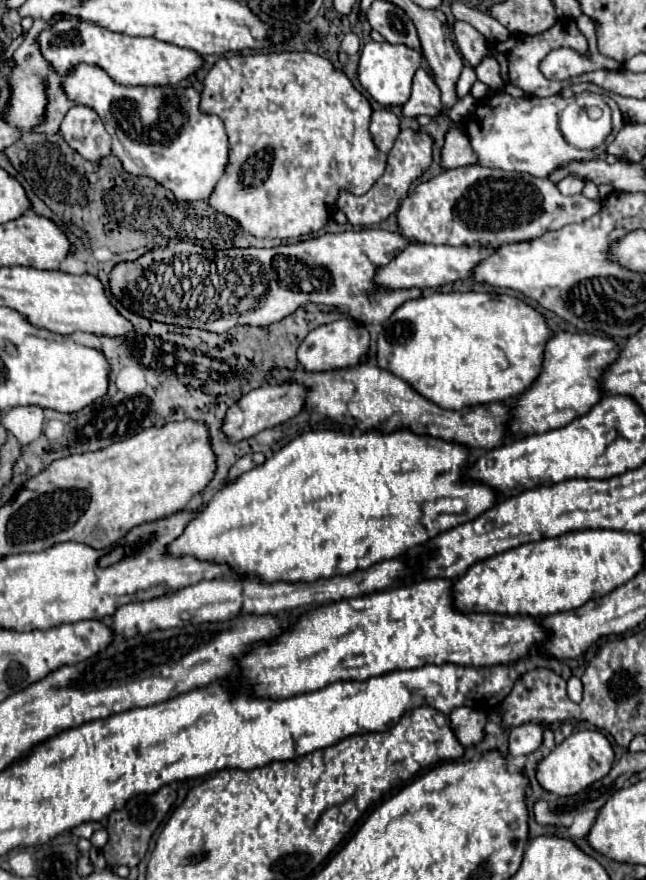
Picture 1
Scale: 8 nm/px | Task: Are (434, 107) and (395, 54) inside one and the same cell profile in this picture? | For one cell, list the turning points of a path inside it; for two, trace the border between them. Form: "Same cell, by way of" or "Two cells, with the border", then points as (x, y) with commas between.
Two cells, with the border (401, 106), (409, 100), (415, 71), (423, 65)

